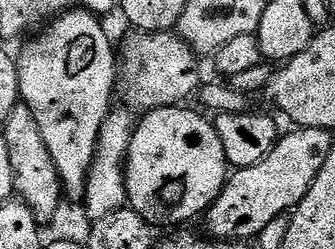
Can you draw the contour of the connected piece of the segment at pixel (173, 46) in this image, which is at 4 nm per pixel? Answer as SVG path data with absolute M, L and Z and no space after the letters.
M133 33L122 49L120 46L119 53L122 61L119 75L123 87L125 83L125 99L130 103L126 104L138 112L184 104L189 101L185 99L192 95L194 98L202 82L201 75L197 72L197 52L176 33Z

